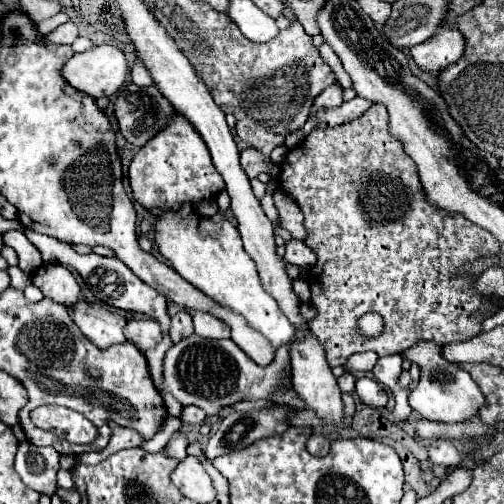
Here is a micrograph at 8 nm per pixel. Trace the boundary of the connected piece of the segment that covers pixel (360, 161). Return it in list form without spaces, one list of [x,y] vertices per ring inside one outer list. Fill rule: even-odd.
[[[373,104],[361,118],[357,120],[351,120],[351,122],[345,122],[345,124],[339,124],[335,128],[329,128],[329,130],[311,130],[311,134],[305,138],[303,146],[299,146],[297,150],[289,150],[285,162],[281,162],[281,172],[279,172],[279,188],[291,196],[297,206],[301,208],[303,216],[305,216],[305,230],[307,230],[307,238],[303,240],[317,256],[317,264],[313,268],[309,268],[309,288],[311,288],[311,306],[313,310],[317,312],[313,320],[309,320],[309,330],[313,332],[313,336],[323,344],[325,352],[327,352],[327,364],[331,368],[335,366],[343,366],[345,360],[351,356],[351,354],[357,354],[357,352],[365,352],[365,350],[373,350],[377,352],[379,356],[389,356],[389,354],[401,354],[405,352],[407,348],[411,348],[413,344],[417,344],[419,340],[433,340],[435,344],[449,344],[449,342],[455,342],[455,340],[469,340],[473,336],[477,336],[481,332],[481,322],[485,316],[493,314],[497,308],[493,308],[491,304],[487,304],[487,300],[479,294],[473,294],[471,292],[471,284],[475,278],[457,278],[457,274],[453,274],[453,270],[459,270],[459,266],[463,266],[465,262],[471,262],[475,258],[481,258],[481,256],[489,256],[489,254],[501,254],[501,248],[499,248],[499,242],[497,238],[487,232],[485,228],[469,222],[463,214],[451,214],[443,208],[437,208],[433,204],[429,204],[429,200],[425,198],[425,192],[421,188],[421,182],[419,182],[419,176],[417,176],[417,166],[415,162],[405,154],[405,150],[401,148],[401,144],[389,136],[389,130],[387,130],[387,110],[385,106],[381,104]],[[365,312],[379,312],[385,320],[385,330],[379,338],[361,338],[357,334],[357,320],[365,314]]]

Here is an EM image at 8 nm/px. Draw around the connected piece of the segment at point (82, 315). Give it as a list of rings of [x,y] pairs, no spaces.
[[[79,302],[75,308],[71,308],[71,314],[79,330],[89,338],[89,342],[99,346],[101,350],[127,342],[123,334],[127,320],[121,314],[107,308],[91,306],[87,302]]]

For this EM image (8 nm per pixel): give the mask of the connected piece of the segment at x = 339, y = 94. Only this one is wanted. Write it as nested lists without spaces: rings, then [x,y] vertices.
[[[335,82],[333,86],[325,88],[325,90],[317,96],[313,108],[315,108],[315,110],[317,110],[317,108],[333,108],[333,106],[339,106],[341,102],[343,102],[343,88],[341,88],[339,82]]]

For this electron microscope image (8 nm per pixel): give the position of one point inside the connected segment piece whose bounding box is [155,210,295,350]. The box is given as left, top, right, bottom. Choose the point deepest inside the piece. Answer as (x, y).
(210, 256)

